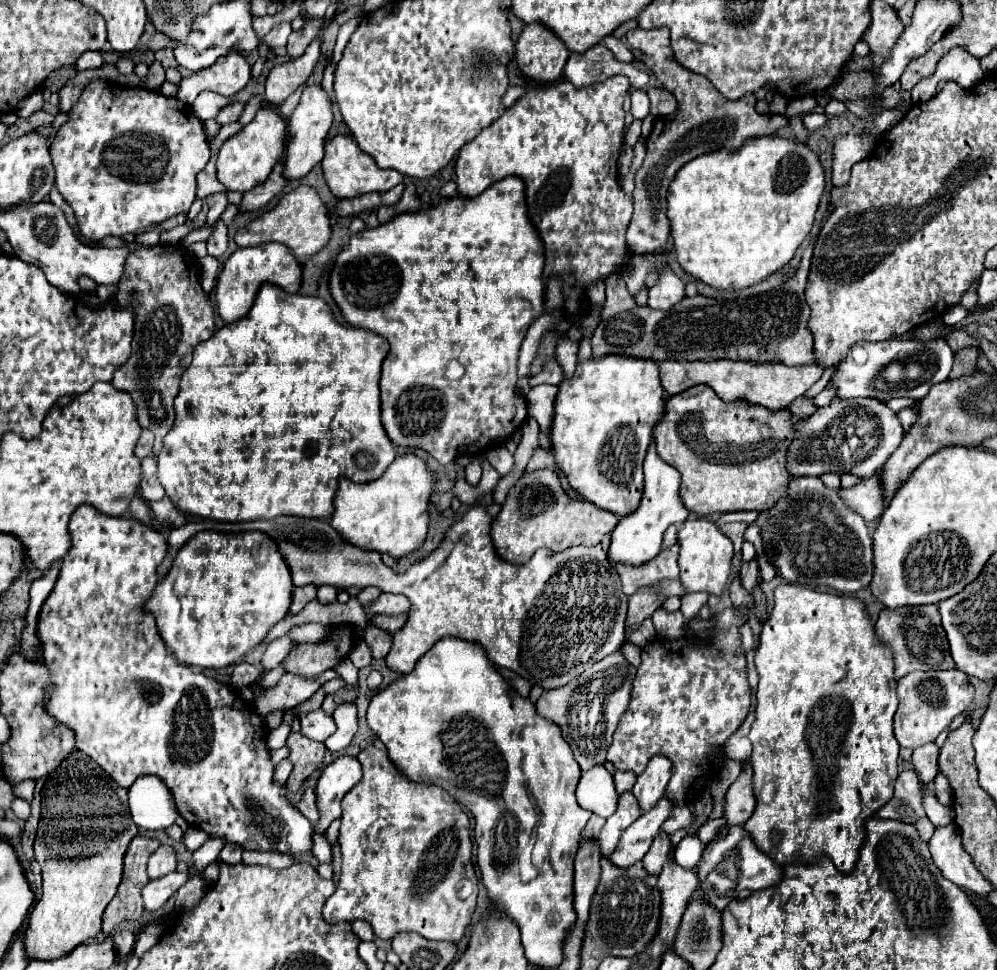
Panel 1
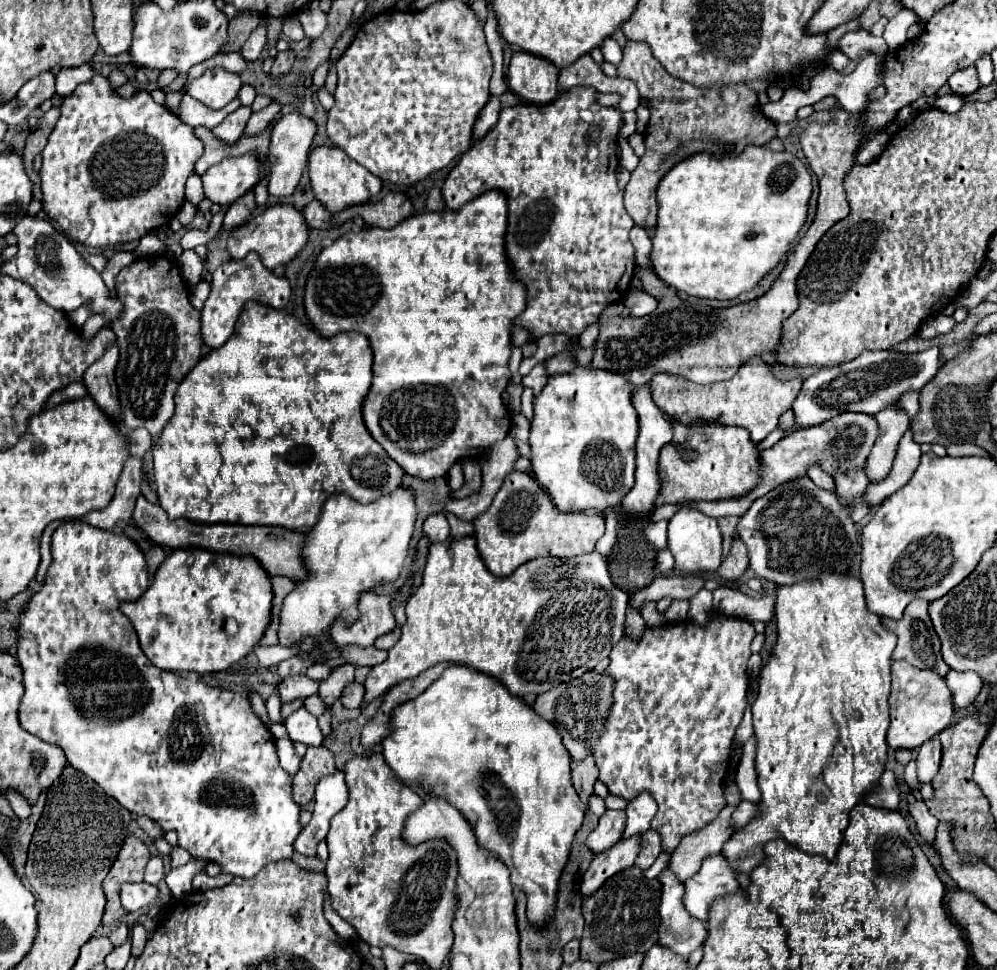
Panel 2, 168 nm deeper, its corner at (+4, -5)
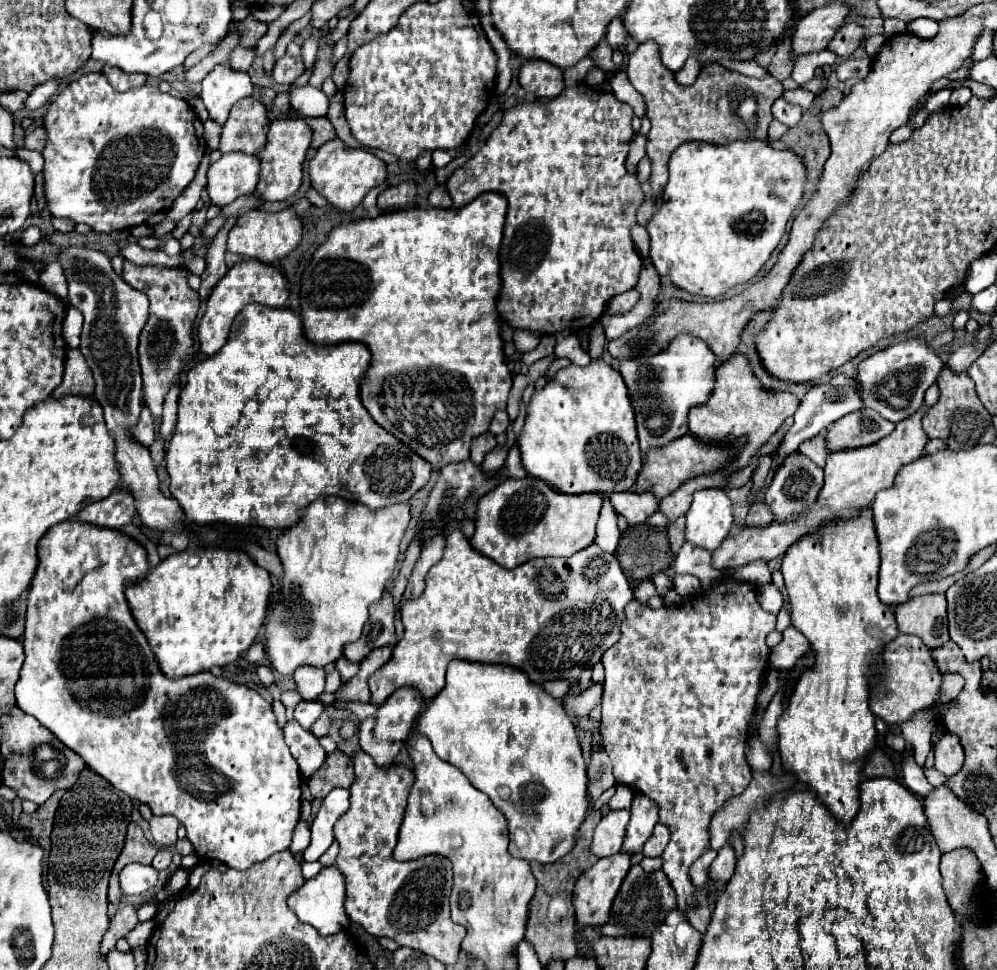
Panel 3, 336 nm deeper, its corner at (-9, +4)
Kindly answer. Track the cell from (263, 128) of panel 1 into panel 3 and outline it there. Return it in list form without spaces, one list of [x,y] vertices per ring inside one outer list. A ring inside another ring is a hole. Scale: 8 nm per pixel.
[[[229,152],[229,154],[221,154],[219,160],[215,160],[209,166],[207,172],[207,192],[213,204],[217,206],[225,206],[229,202],[233,202],[235,198],[249,194],[255,190],[257,186],[257,176],[259,176],[259,164],[261,160],[257,156],[245,156],[243,152]]]

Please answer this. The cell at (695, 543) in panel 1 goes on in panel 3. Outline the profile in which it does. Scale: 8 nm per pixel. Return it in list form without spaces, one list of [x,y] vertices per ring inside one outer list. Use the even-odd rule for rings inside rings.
[[[699,490],[687,510],[685,540],[705,548],[717,550],[727,538],[733,524],[733,506],[721,490]]]

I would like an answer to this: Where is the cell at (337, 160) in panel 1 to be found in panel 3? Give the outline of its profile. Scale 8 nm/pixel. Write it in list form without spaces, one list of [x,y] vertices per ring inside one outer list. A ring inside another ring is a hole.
[[[333,138],[317,150],[315,158],[309,162],[309,174],[313,188],[335,208],[353,210],[363,202],[369,190],[381,186],[387,180],[387,166],[375,154],[361,148],[349,148],[343,140]]]

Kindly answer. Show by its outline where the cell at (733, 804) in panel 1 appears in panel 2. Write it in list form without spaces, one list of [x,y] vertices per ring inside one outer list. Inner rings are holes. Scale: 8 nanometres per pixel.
[[[752,735],[742,749],[742,759],[736,773],[736,783],[742,791],[742,797],[748,801],[760,801],[760,787],[758,787],[758,773],[756,773],[756,737]]]

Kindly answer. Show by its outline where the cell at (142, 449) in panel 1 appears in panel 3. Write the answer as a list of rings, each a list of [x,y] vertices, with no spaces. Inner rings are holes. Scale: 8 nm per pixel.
[[[147,408],[141,412],[139,422],[133,428],[133,436],[143,446],[151,446],[153,444],[153,440],[155,440],[155,422],[153,422],[153,416],[151,416],[151,412]]]

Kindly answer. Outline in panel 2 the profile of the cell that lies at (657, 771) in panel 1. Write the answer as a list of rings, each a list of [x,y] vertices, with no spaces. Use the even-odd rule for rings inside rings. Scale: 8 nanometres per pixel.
[[[640,793],[640,797],[630,801],[626,807],[626,827],[622,839],[642,835],[644,831],[648,831],[654,815],[656,815],[656,801],[652,799],[650,793]]]

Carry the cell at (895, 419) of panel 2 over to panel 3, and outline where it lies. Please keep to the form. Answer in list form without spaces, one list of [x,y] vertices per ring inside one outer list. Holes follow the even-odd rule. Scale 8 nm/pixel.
[[[909,340],[909,342],[893,344],[887,350],[877,352],[865,362],[861,362],[857,372],[857,382],[861,386],[865,406],[877,410],[883,418],[897,424],[913,416],[913,412],[921,408],[923,394],[937,380],[941,368],[943,368],[943,360],[933,350],[929,350],[925,342]]]

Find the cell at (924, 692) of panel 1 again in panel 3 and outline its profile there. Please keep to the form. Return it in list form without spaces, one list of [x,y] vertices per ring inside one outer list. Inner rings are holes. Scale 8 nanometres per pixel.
[[[899,634],[897,640],[889,642],[883,652],[883,664],[885,668],[879,674],[881,682],[875,684],[871,710],[889,726],[899,726],[911,720],[915,714],[925,712],[939,702],[943,674],[939,672],[931,650],[925,648],[925,644],[921,644],[917,636]]]

